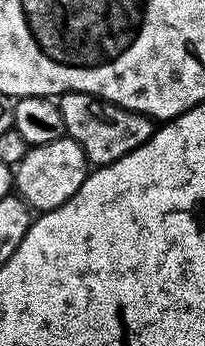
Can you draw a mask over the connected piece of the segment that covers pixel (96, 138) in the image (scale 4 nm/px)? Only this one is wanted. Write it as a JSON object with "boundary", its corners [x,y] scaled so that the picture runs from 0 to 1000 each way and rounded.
{"boundary":[[[341,266],[293,275],[288,303],[307,324],[307,358],[332,396],[405,428],[420,460],[459,483],[517,480],[678,428],[741,390],[756,373],[751,344],[712,329],[683,329],[654,318],[624,318],[571,306],[551,295],[507,295],[498,283],[468,283],[459,272],[405,266]]]}

